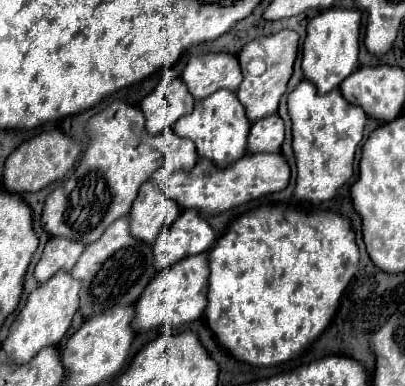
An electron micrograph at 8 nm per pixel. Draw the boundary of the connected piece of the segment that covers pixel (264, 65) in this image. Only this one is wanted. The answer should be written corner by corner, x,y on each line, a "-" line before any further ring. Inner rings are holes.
283,29
269,37
253,39
243,47
243,51
237,55
243,71
243,83
237,89
237,97
243,103
249,121
259,121
263,117
269,117
277,113
279,101
287,89
287,83
293,75
293,63
297,57
297,33
291,29
-
251,59
255,60
255,66
249,66

